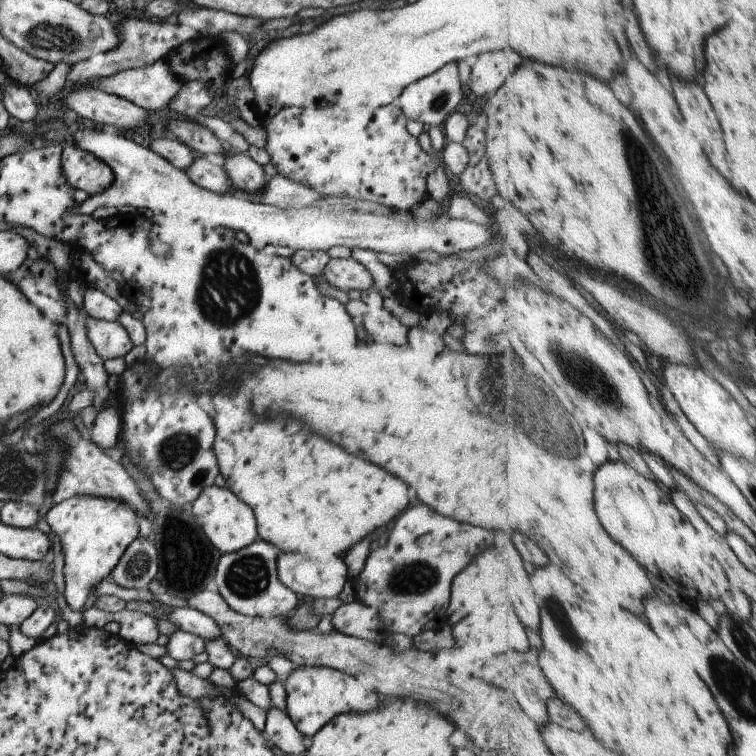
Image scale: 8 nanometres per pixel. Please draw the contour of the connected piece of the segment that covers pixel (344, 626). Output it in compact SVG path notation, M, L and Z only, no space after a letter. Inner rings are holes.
M357 600L342 604L333 613L332 623L334 630L342 634L366 640L380 640L377 611Z

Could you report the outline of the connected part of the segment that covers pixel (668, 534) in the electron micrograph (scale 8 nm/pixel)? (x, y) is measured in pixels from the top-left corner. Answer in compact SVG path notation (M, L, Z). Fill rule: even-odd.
M609 460L596 471L596 512L598 518L608 524L608 532L612 532L612 538L620 540L620 544L624 544L648 570L680 582L684 578L684 586L688 586L685 590L693 588L695 598L707 603L712 599L721 600L720 596L723 594L732 595L733 583L728 570L709 550L709 545L702 539L695 524L675 503L673 494L668 494L664 488L658 486L655 479L645 477L626 461Z

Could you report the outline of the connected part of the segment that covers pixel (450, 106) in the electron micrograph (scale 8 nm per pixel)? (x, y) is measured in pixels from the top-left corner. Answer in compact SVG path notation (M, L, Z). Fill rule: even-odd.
M446 64L444 68L440 68L438 72L410 84L402 96L398 98L397 105L403 114L406 114L407 121L417 121L423 126L443 127L448 116L458 108L460 100L462 100L464 92L462 92L462 83L458 78L458 66L456 64Z

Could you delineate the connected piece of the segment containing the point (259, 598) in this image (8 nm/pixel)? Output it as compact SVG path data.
M259 538L239 552L222 555L212 587L229 606L245 616L289 616L298 608L298 596L279 580L277 559L280 552L275 545Z

